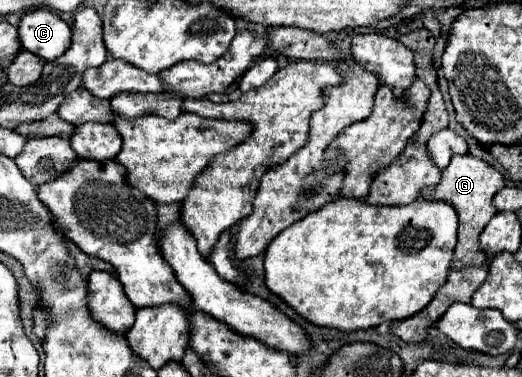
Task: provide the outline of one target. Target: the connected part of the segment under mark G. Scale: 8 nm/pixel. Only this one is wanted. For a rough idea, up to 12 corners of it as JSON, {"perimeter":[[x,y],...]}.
{"perimeter":[[470,154],[452,156],[422,198],[458,214],[452,270],[484,266],[478,236],[496,214],[504,176]]}

